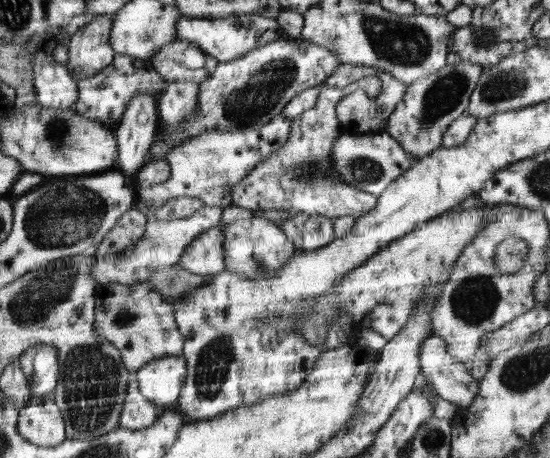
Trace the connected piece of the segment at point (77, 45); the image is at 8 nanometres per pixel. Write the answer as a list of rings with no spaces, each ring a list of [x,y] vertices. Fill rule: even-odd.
[[[93,17],[68,42],[66,67],[77,80],[95,76],[95,73],[113,63],[116,53],[111,44],[110,29],[113,28],[114,17]]]

